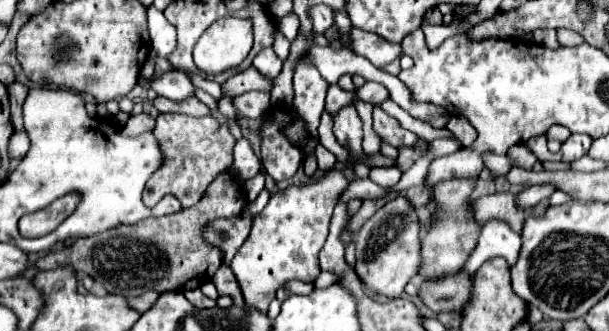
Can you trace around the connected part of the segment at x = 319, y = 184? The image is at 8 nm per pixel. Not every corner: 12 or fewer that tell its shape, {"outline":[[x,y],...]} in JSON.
{"outline":[[346,173],[288,187],[230,263],[266,313],[286,281],[314,283]]}

